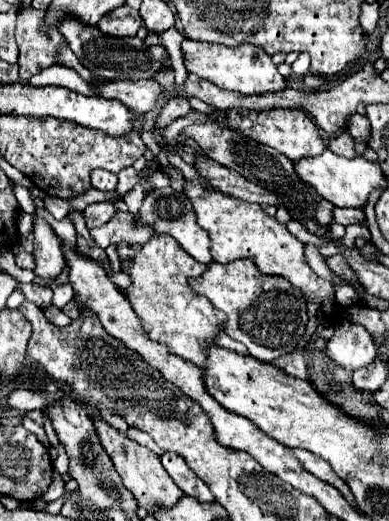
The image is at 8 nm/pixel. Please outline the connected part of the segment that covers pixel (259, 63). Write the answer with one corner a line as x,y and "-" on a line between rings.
185,39
183,41
183,61
189,73
211,81
213,85
227,89
227,91
237,91
243,95
261,95
261,93
271,93
277,89
285,89
287,87
287,79
281,77
281,73
277,71
277,65
271,61
271,57
251,45
251,43
243,43
239,47
225,47
225,45
217,45
217,43
203,43
203,41
191,41

